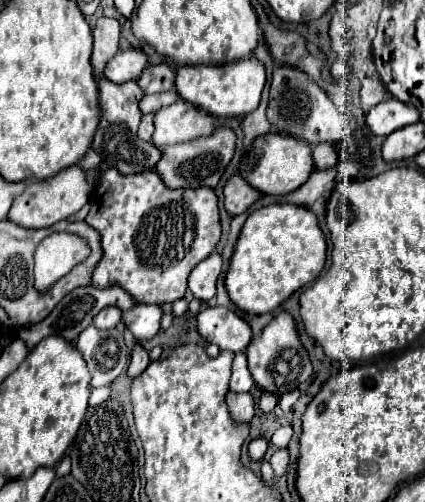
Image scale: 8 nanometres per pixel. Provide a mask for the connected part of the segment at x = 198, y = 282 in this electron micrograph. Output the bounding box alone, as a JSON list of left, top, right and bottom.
[189,254,223,302]

